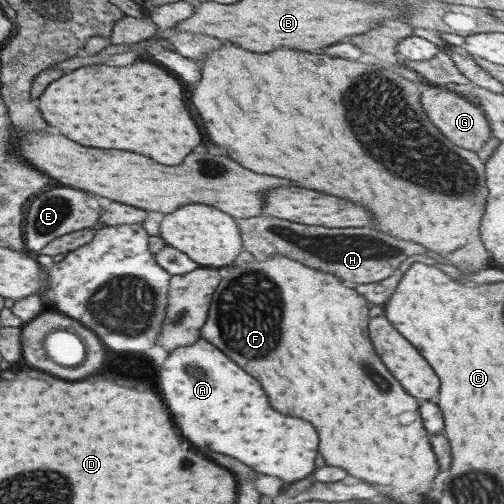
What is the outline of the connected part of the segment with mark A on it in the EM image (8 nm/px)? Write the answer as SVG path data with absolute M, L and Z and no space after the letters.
M206 340L170 352L158 378L162 400L182 434L196 446L236 458L260 474L296 482L314 472L318 434L314 426L270 408L258 380Z

